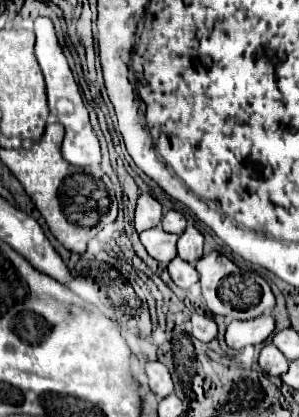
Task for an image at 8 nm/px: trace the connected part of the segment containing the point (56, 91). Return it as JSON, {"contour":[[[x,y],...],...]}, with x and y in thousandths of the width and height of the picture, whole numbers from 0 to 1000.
{"contour":[[[130,41],[117,46],[117,137],[137,156],[137,170],[151,180],[151,204],[157,204],[157,247],[164,247],[164,266],[197,285],[197,295],[211,295],[217,305],[217,329],[211,329],[211,348],[204,348],[204,372],[217,386],[231,386],[251,400],[304,400],[304,396],[331,396],[338,391],[338,362],[331,362],[331,338],[324,324],[298,295],[298,276],[271,233],[271,218],[244,189],[244,175],[231,165],[231,151],[211,132],[211,118],[191,98],[184,70],[171,46],[157,41]]]}

